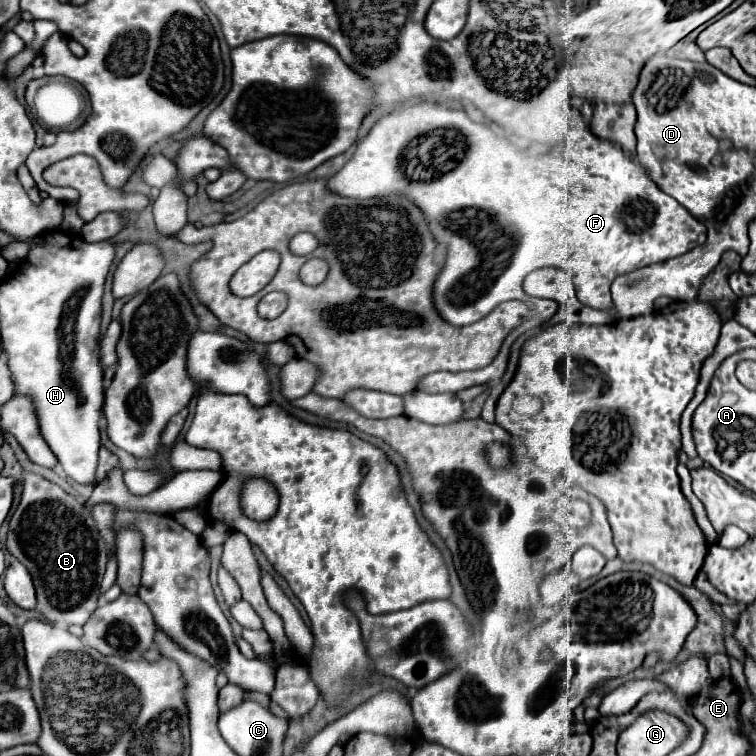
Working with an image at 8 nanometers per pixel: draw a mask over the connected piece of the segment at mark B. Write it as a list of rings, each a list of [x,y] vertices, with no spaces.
[[[25,473],[19,507],[9,519],[7,551],[27,567],[37,589],[37,611],[49,623],[85,625],[97,609],[107,549],[91,513],[59,485]]]

